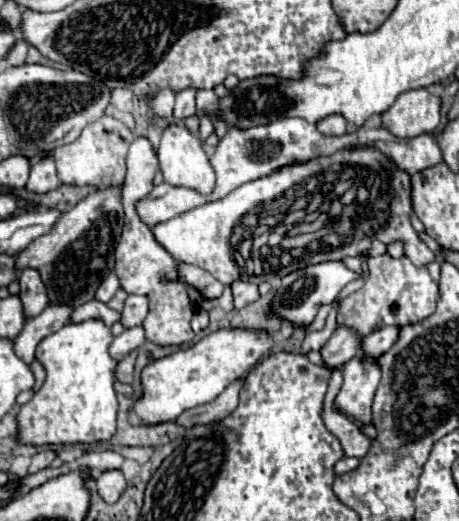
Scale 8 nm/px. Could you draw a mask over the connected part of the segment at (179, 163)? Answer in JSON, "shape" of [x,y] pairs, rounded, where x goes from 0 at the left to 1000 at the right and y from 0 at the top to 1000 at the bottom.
{"shape":[[[375,238],[357,250],[353,257],[353,273],[344,284],[344,311],[349,311],[349,326],[357,334],[357,349],[366,349],[370,357],[401,357],[401,361],[418,361],[436,372],[458,372],[466,365],[466,326],[453,311],[453,299],[440,284],[440,273],[410,253],[405,242],[397,238]]]}

